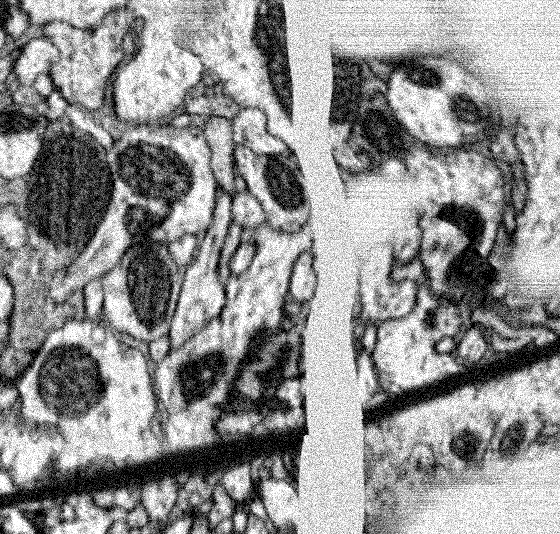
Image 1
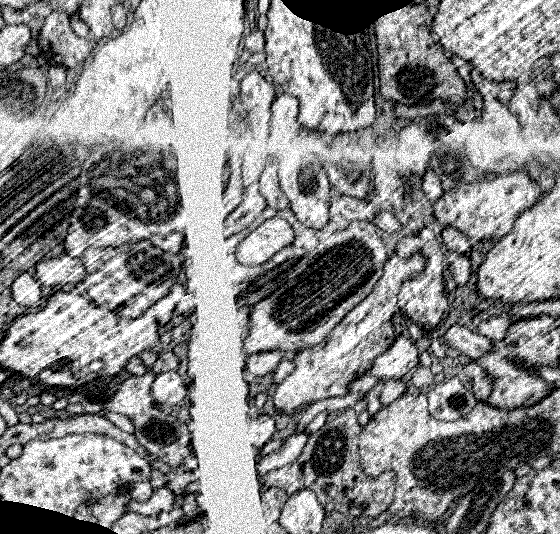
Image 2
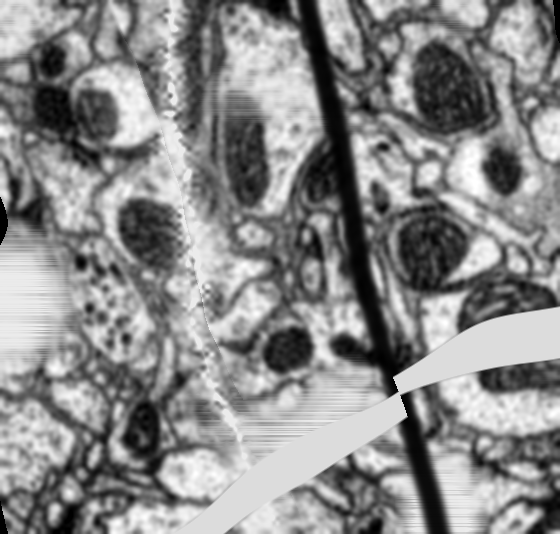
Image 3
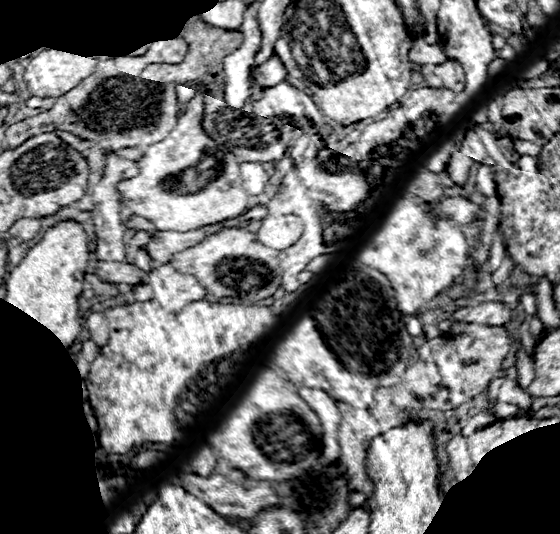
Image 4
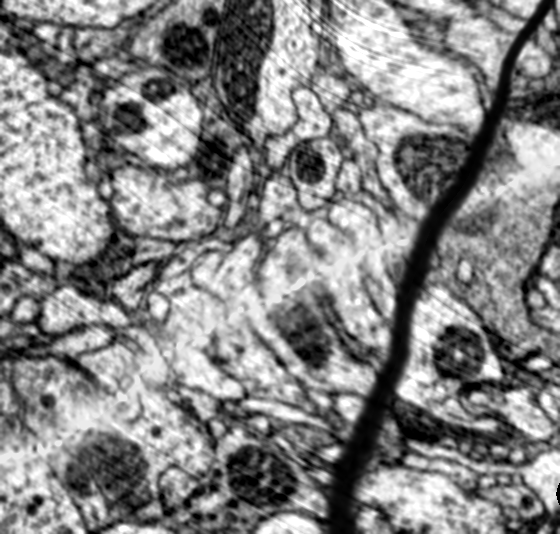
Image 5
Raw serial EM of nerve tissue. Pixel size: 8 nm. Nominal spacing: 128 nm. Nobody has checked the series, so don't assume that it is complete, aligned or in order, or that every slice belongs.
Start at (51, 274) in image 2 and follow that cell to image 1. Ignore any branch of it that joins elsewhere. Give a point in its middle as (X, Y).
(94, 297)

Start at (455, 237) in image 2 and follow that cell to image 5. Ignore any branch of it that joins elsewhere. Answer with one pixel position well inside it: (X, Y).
(152, 249)

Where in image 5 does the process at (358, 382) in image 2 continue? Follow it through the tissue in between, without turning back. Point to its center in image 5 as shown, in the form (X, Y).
(276, 410)

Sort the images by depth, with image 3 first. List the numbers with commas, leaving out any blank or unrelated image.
3, 4, 1, 5, 2

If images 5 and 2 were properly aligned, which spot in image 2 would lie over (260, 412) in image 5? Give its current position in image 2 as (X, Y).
(338, 388)

